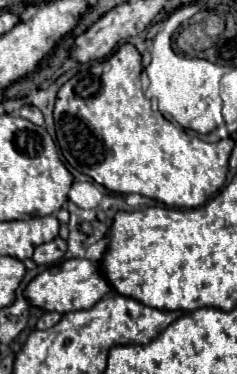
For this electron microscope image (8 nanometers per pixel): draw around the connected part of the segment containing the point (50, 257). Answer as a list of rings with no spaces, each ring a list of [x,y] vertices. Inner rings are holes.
[[[54,238],[52,242],[46,242],[46,244],[40,244],[32,256],[32,260],[36,264],[42,264],[42,266],[48,266],[48,264],[54,264],[58,260],[62,260],[66,254],[66,242],[62,238]]]

